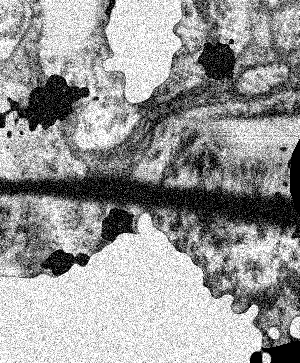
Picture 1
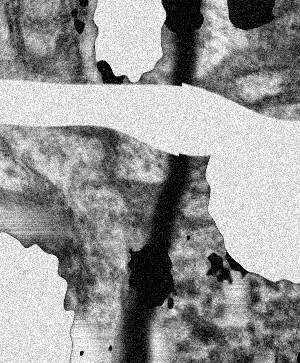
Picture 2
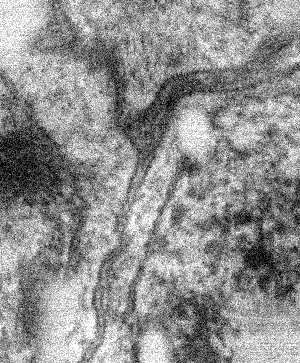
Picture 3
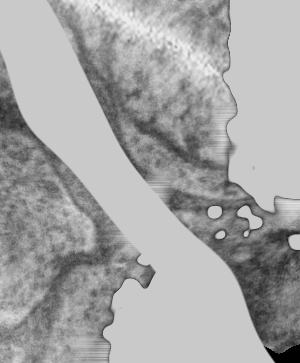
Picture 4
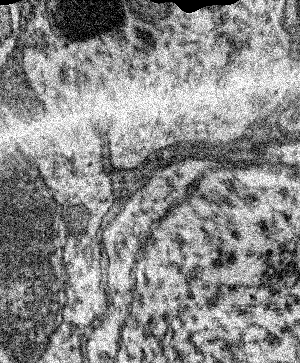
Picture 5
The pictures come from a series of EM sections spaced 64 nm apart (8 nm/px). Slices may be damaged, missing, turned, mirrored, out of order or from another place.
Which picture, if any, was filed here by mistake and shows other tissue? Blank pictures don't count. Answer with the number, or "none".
none

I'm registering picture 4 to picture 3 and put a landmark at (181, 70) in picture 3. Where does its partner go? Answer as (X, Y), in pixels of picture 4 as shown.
(62, 186)

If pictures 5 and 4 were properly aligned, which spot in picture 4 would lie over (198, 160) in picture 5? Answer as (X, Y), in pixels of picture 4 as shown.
(116, 121)

